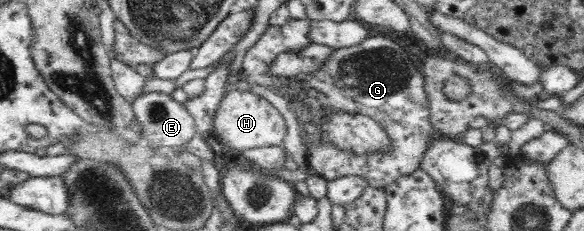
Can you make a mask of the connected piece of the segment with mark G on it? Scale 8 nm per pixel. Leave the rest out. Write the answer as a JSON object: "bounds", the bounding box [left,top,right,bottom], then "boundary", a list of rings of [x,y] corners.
{"bounds":[293,36,433,189],"boundary":[[[373,36],[373,38],[365,39],[357,47],[337,49],[335,54],[329,58],[327,65],[322,70],[311,74],[309,78],[300,80],[300,78],[293,77],[295,84],[301,84],[306,89],[307,95],[310,96],[310,104],[314,104],[314,108],[330,105],[350,113],[363,113],[375,117],[383,129],[390,134],[393,145],[395,145],[395,150],[391,154],[355,156],[348,152],[341,152],[338,148],[331,147],[330,144],[321,144],[319,147],[304,144],[306,162],[310,168],[327,180],[350,174],[361,175],[369,181],[369,186],[380,189],[386,187],[398,176],[417,170],[426,142],[432,137],[433,131],[431,111],[427,91],[425,91],[425,79],[409,55],[397,42],[385,38],[385,36]]]}

